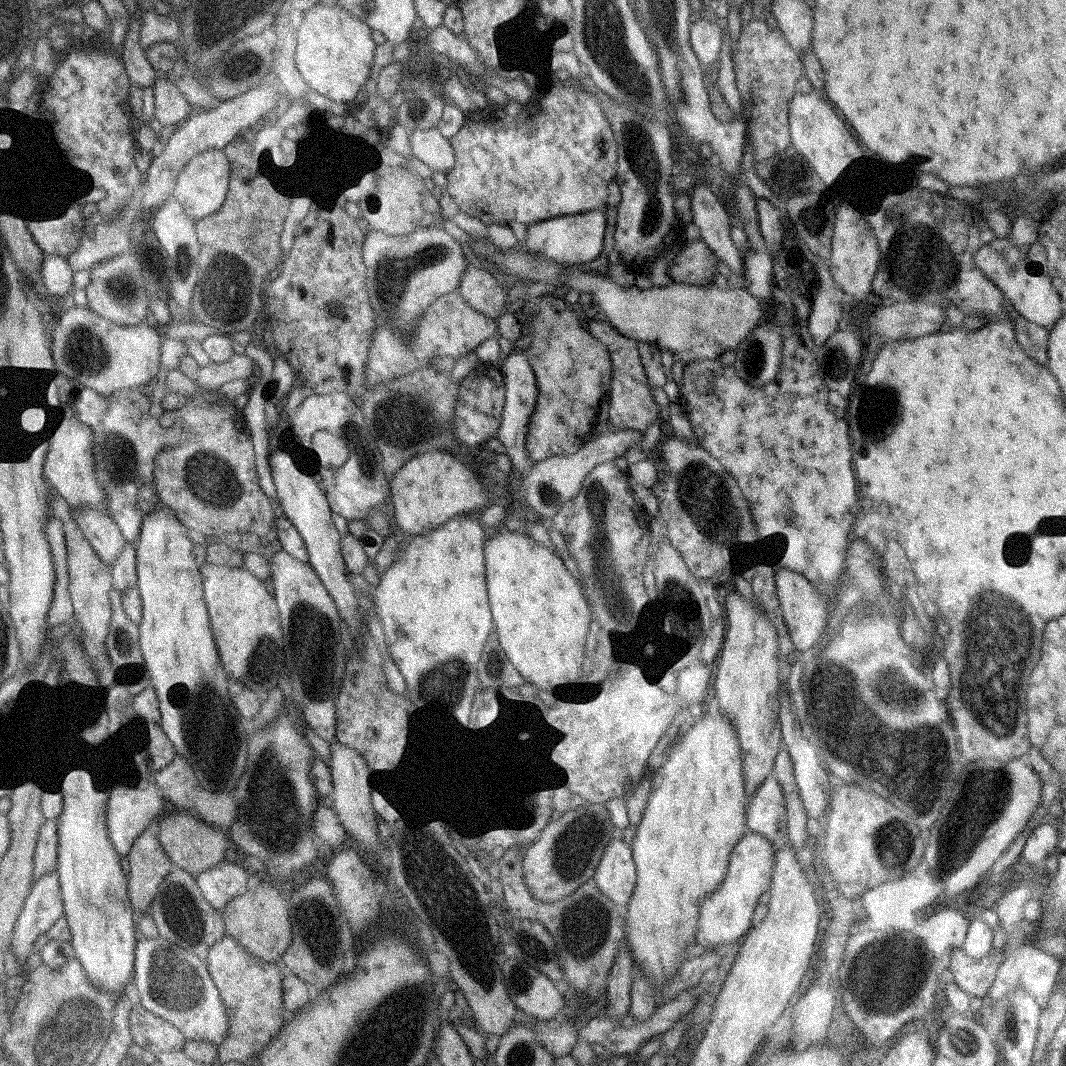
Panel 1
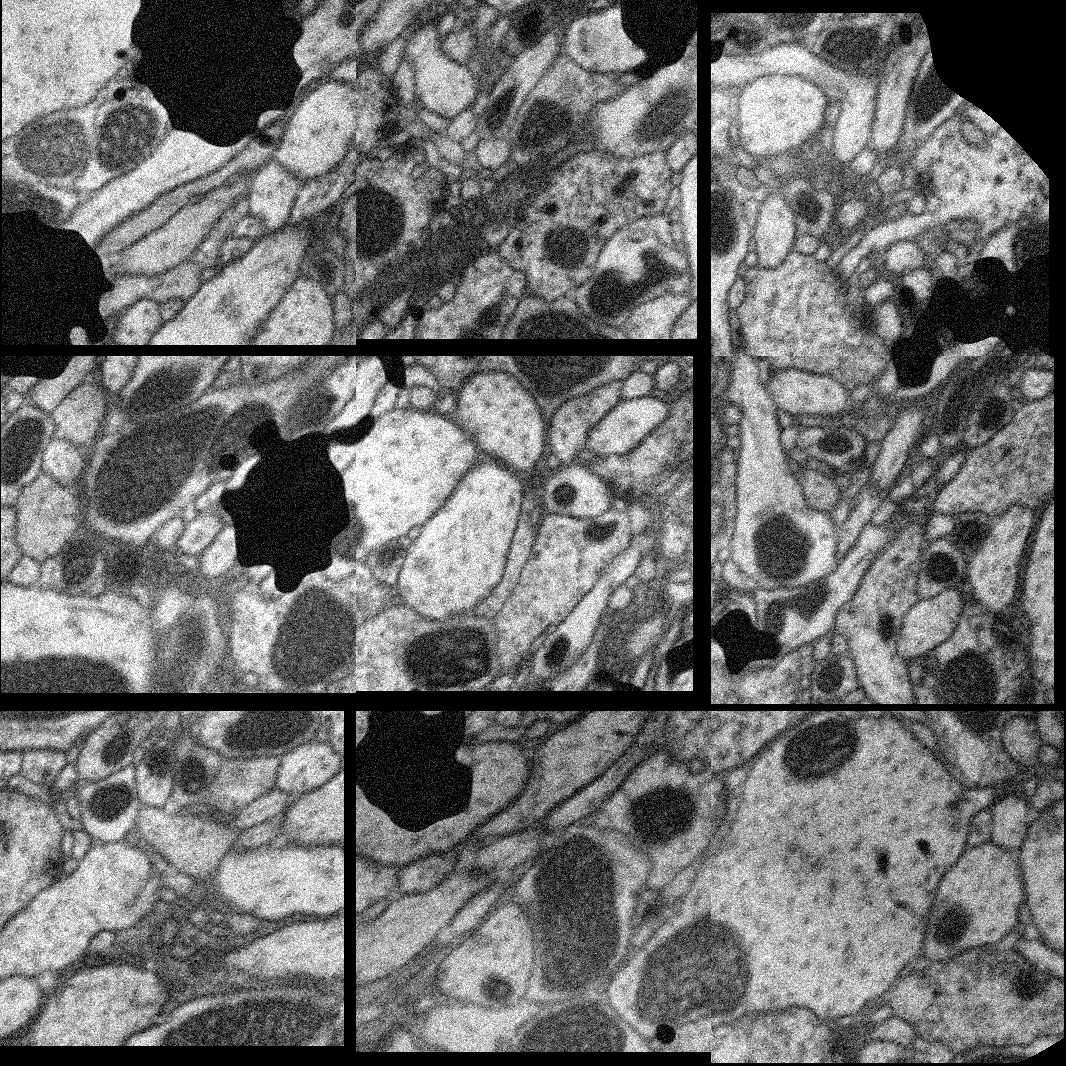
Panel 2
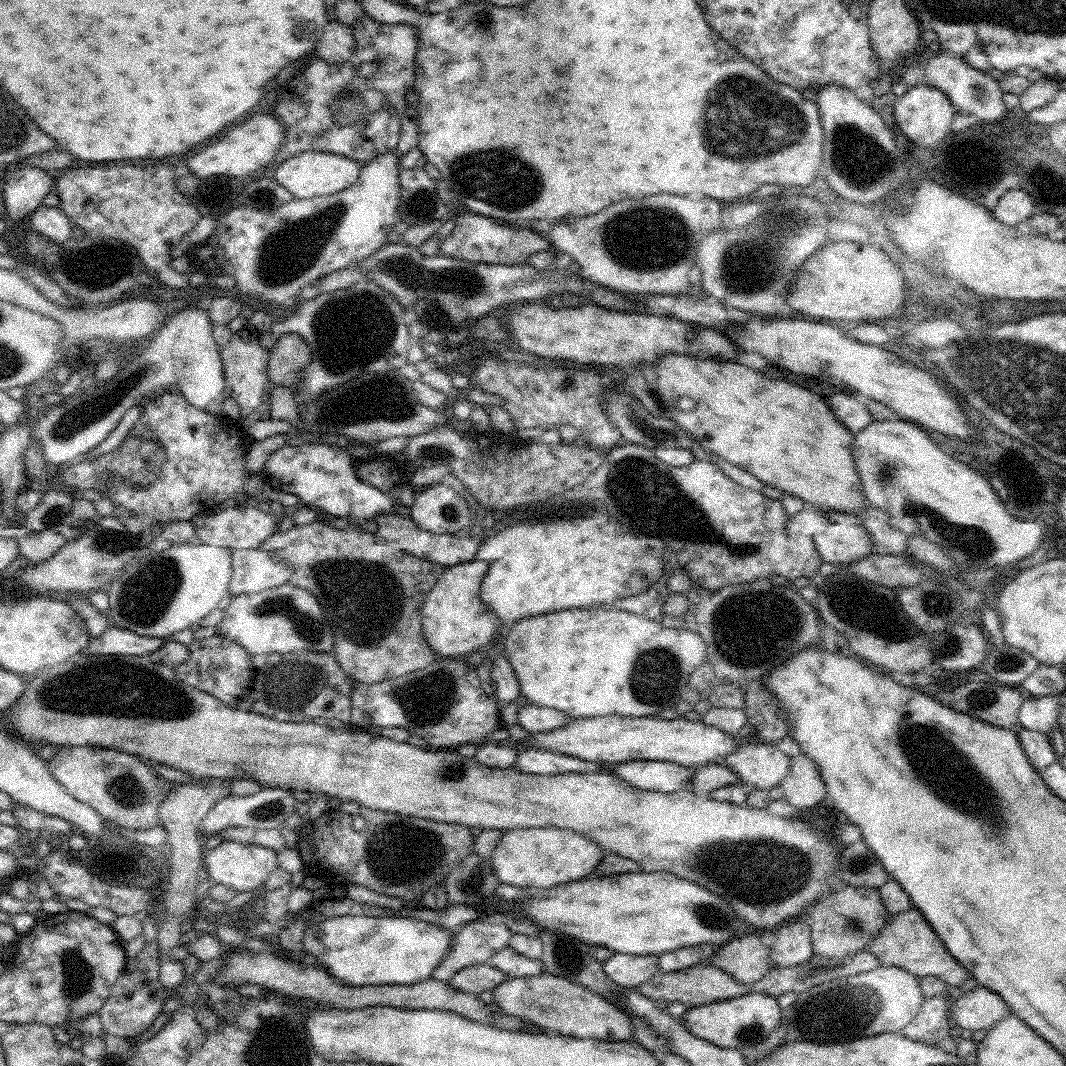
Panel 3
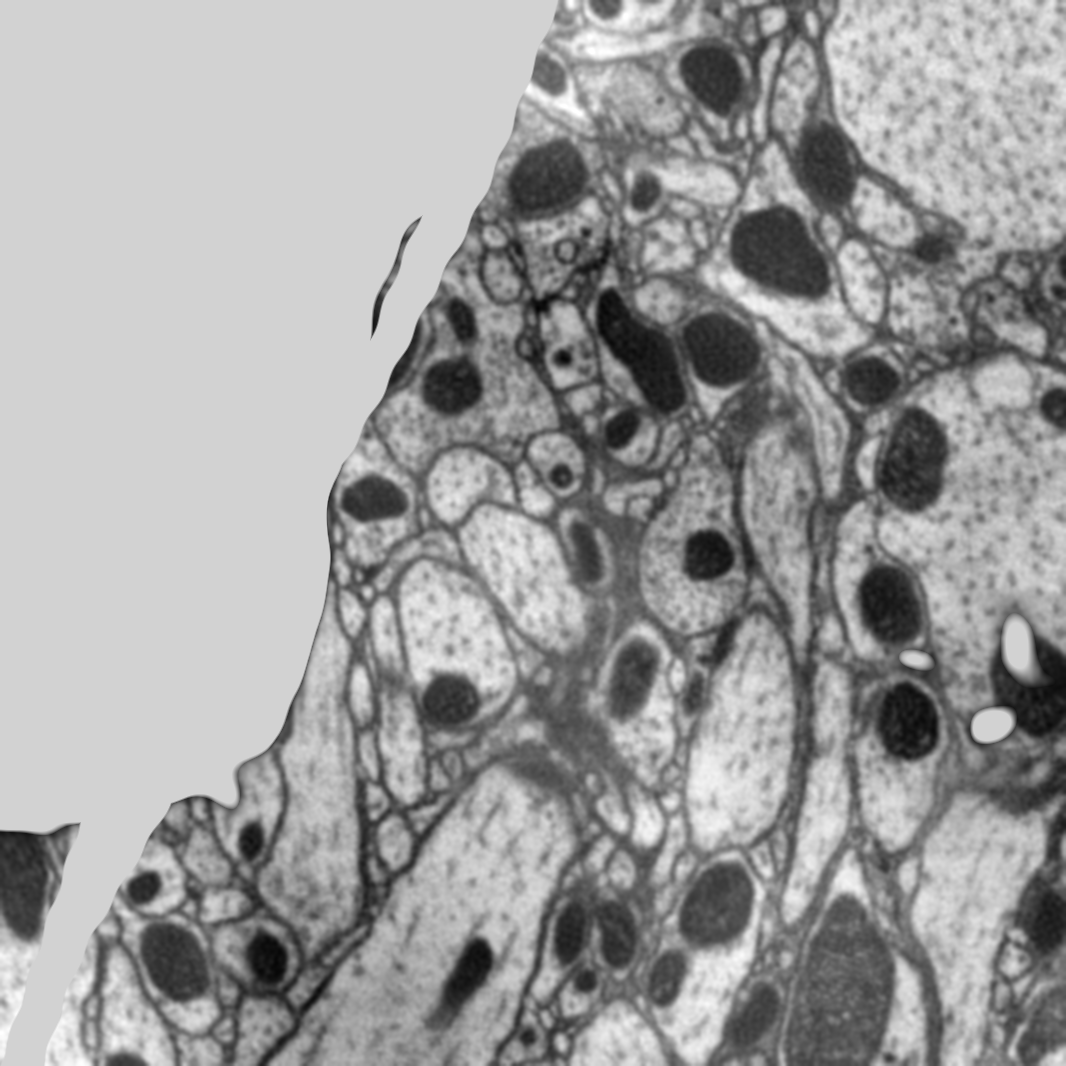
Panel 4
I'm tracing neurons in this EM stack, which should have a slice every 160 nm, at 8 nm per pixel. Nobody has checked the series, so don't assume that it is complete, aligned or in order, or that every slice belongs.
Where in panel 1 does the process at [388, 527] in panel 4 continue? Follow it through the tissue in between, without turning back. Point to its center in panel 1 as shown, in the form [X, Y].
[356, 489]

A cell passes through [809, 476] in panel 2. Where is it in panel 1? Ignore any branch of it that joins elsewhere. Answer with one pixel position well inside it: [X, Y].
[697, 265]

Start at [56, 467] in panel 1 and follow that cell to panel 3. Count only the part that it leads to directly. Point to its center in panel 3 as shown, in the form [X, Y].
[358, 950]

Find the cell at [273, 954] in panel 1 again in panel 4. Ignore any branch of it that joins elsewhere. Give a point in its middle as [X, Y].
[262, 954]

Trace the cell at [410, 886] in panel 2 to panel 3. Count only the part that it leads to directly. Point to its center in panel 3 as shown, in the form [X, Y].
[852, 407]

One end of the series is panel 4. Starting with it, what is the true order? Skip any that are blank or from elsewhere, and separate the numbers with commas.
4, 3, 2, 1

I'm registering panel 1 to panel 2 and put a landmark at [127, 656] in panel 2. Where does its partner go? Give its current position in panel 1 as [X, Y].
[412, 946]

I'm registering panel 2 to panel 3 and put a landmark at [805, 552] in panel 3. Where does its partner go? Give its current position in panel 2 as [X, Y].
[334, 718]

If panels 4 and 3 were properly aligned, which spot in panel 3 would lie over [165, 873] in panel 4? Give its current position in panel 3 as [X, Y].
[747, 1005]

